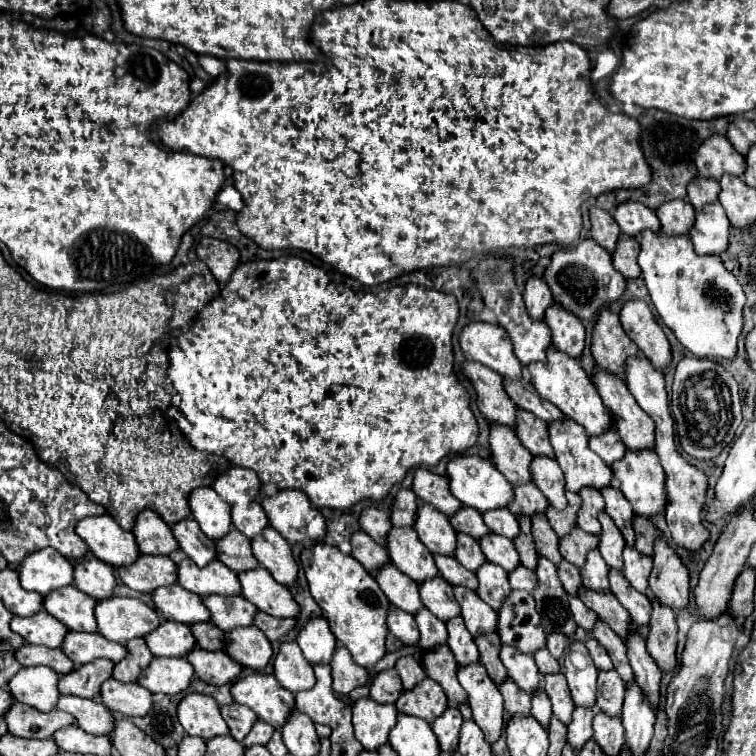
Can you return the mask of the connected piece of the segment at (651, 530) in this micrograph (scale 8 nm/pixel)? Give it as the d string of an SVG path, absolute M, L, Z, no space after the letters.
M635 514L633 516L633 530L635 530L635 548L641 554L653 554L653 542L663 536L661 530L657 530L653 524L647 522L647 518Z

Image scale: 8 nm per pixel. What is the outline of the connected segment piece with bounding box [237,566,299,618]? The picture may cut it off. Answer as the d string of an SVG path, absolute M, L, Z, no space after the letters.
M261 566L239 572L237 576L241 582L241 596L255 604L257 610L275 618L295 618L299 614L299 606L289 590L277 584Z

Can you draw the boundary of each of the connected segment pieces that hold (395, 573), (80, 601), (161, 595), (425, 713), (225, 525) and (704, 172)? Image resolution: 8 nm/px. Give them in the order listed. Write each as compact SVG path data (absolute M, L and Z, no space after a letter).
M385 564L385 568L381 566L375 572L375 580L381 586L383 594L389 598L389 602L395 604L397 608L409 614L417 612L417 608L423 608L419 592L417 592L419 584L411 580L409 576L405 576L403 572L399 572L397 566L393 564Z
M73 586L57 588L43 598L43 608L75 632L97 632L93 620L95 604L93 598L83 596L83 592L77 592Z
M177 584L155 588L151 596L153 596L155 612L165 620L175 620L183 624L209 622L209 610L203 606L201 596Z
M423 678L419 684L415 684L415 688L405 690L395 706L399 712L433 722L447 708L447 696L437 682L433 682L431 678Z
M195 488L189 494L189 508L201 532L211 540L225 536L225 532L233 528L229 520L229 506L211 488Z
M711 134L695 154L695 166L699 176L719 180L723 174L743 176L745 160L743 156L729 144L723 134Z

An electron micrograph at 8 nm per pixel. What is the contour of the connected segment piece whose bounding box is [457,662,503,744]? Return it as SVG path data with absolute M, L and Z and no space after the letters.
M479 662L459 664L457 678L467 692L467 702L471 702L473 720L483 730L485 740L493 744L503 732L503 700L499 688L489 680Z

